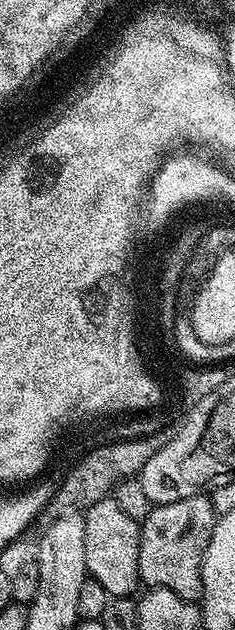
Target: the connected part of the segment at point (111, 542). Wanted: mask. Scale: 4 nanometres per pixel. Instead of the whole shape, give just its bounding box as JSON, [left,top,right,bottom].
[83,498,141,598]

